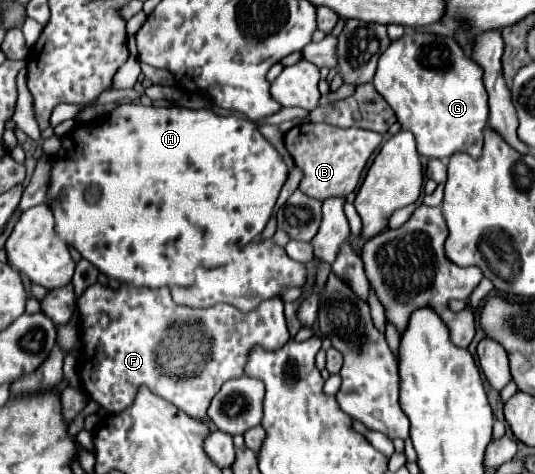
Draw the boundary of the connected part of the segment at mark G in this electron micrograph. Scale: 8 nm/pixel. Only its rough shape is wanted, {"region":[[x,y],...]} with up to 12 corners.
{"region":[[406,30],[374,86],[420,156],[480,158],[482,68]]}

